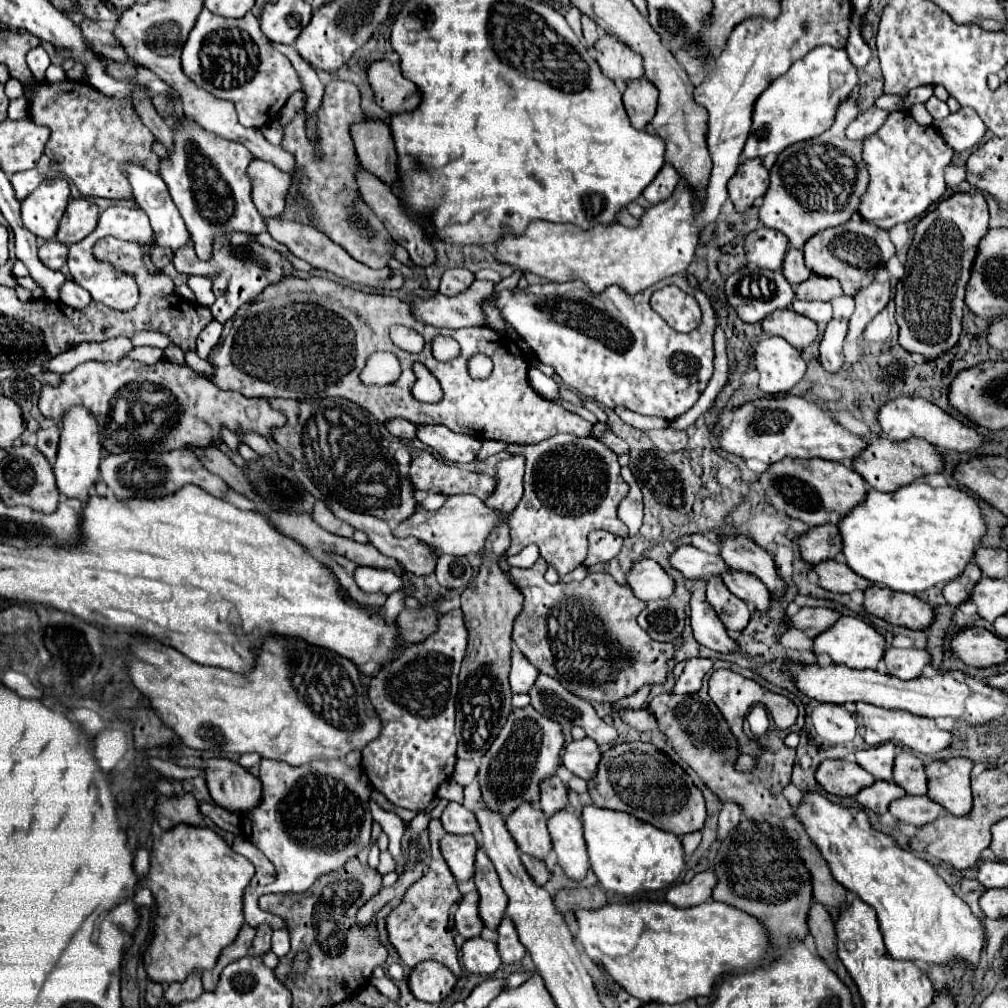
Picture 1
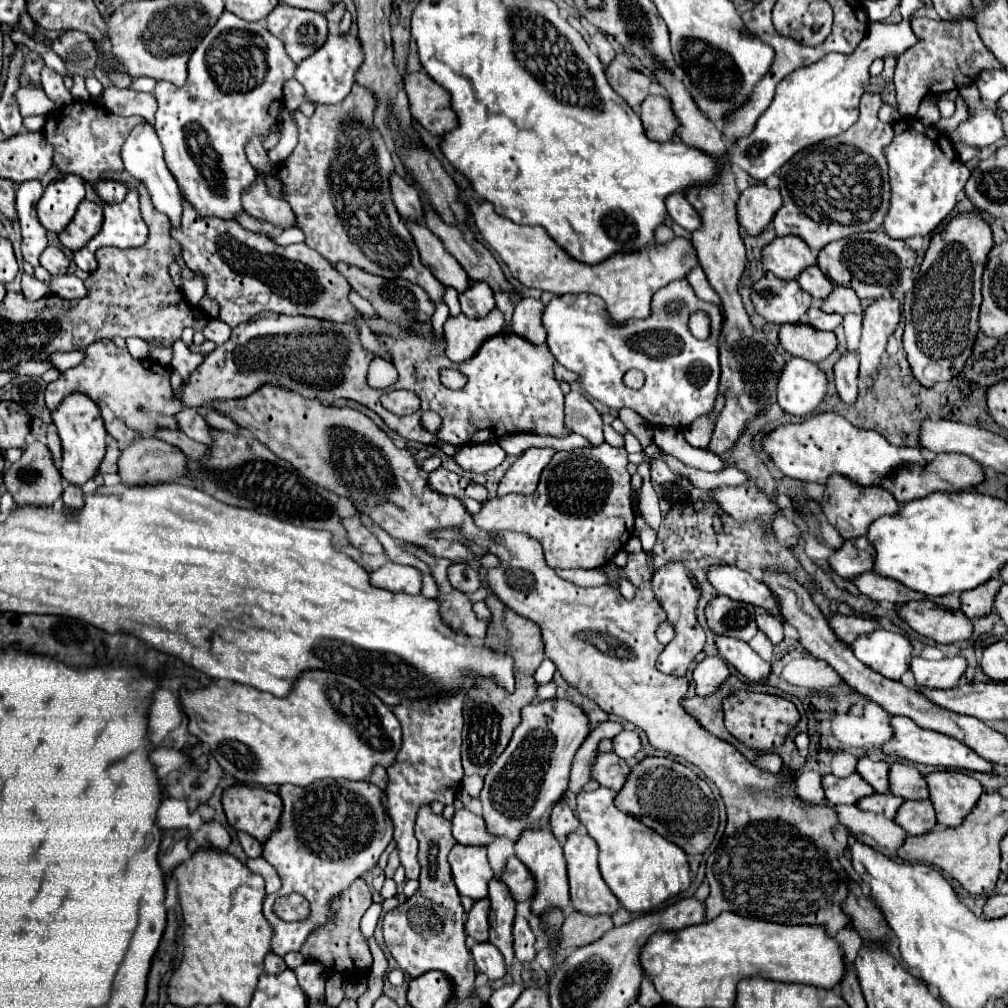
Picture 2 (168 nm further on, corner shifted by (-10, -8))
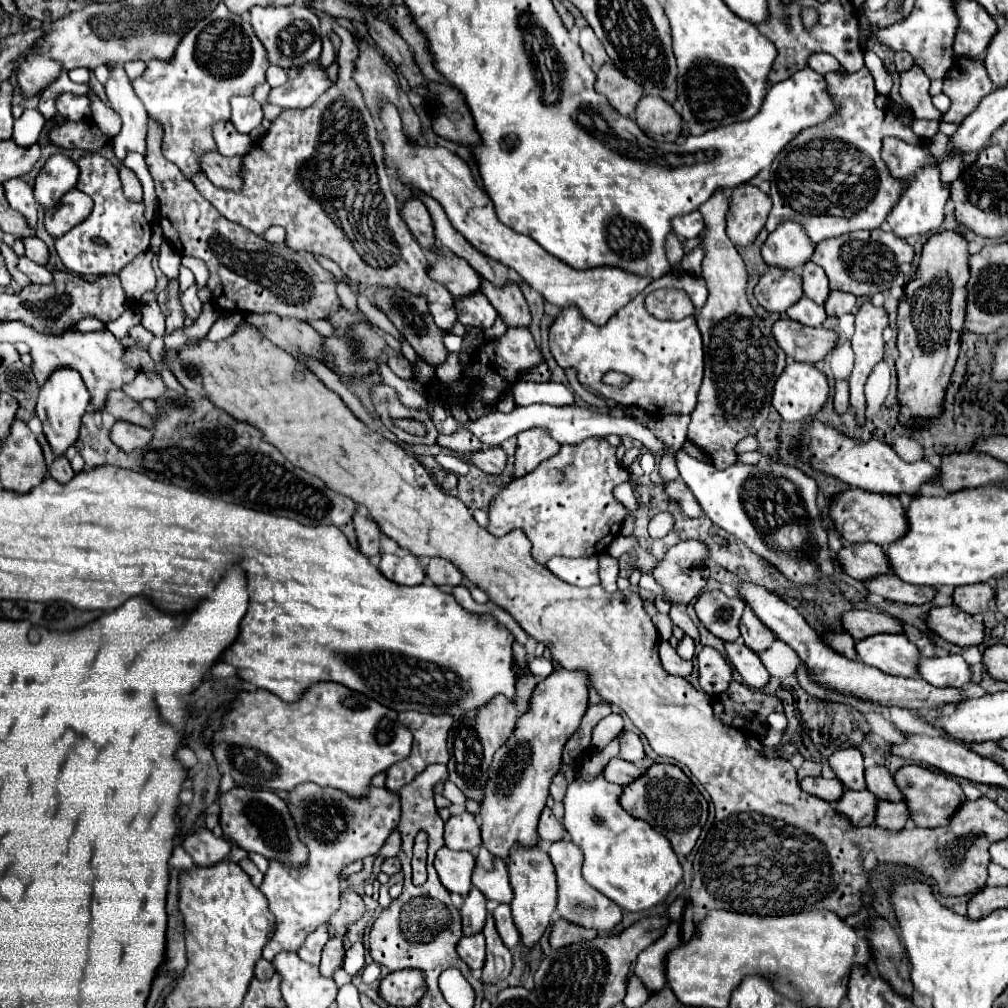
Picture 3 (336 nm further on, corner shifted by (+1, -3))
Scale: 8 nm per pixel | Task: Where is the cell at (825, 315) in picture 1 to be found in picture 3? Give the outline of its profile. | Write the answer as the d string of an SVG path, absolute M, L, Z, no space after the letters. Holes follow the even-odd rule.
M802 297L796 305L792 305L786 315L802 325L808 325L808 327L820 327L826 319L826 313L824 313L824 307L810 301L808 297Z

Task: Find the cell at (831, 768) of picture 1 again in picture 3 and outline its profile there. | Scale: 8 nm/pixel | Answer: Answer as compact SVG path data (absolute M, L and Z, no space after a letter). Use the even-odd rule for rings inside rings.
M804 777L800 781L800 787L802 791L816 795L828 803L836 803L844 793L844 787L842 783L838 783L838 779L824 779L824 777Z

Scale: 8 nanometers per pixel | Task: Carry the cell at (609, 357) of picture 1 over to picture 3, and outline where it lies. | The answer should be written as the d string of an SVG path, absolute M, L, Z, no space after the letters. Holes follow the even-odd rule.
M672 269L670 273L662 275L662 279L652 281L632 303L622 307L602 327L582 319L582 313L576 307L566 307L560 309L558 317L548 329L548 345L560 367L574 367L578 371L578 381L584 387L596 391L598 395L604 393L604 399L612 399L618 405L640 407L654 415L654 419L668 413L692 413L698 403L698 389L704 373L704 347L696 317L690 315L684 321L660 321L644 309L644 297L660 287L682 287L692 299L694 307L704 307L708 299L702 277L692 277L686 271ZM610 369L630 375L632 381L626 387L610 387L602 383L602 375Z

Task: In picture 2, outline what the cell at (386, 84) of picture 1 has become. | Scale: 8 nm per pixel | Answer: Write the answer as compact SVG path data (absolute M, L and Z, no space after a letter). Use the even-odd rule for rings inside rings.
M407 74L405 76L405 90L411 104L411 114L419 120L423 128L431 134L443 136L457 128L457 114L451 108L451 96L427 74ZM445 102L445 108L443 108Z

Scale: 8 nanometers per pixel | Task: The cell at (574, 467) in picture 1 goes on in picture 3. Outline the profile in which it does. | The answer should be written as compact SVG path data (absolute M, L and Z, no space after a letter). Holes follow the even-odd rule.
M586 439L578 445L562 445L560 453L542 461L534 471L514 479L490 503L488 531L496 537L512 529L522 529L534 547L534 561L546 565L552 557L592 557L608 551L610 543L618 537L626 509L614 499L612 489L628 481L628 471L618 465L616 447L606 439Z

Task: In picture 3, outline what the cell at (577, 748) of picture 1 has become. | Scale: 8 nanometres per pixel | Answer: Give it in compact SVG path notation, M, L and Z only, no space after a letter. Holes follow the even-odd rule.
M614 757L608 761L608 765L604 767L602 771L604 779L610 781L610 783L618 783L618 785L628 785L630 781L634 781L636 777L642 775L642 771L630 763L630 761L624 761L620 757Z

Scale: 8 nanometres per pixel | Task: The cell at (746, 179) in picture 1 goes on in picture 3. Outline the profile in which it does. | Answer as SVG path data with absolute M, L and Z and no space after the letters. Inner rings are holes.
M750 183L738 185L732 191L730 211L726 215L728 237L736 245L750 245L764 227L770 209L772 201L762 189Z

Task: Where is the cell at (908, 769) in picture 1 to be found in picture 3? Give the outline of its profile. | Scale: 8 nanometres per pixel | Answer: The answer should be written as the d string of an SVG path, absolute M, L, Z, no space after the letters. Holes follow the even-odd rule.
M874 765L866 769L866 783L868 783L868 791L878 795L878 799L904 801L900 787L894 783L894 775L884 765Z

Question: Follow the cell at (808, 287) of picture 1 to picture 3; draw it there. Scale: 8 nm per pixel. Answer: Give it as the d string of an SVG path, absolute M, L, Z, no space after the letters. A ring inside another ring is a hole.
M832 291L824 303L826 315L832 317L840 317L844 313L852 313L856 309L856 297L850 293L842 293L842 291Z

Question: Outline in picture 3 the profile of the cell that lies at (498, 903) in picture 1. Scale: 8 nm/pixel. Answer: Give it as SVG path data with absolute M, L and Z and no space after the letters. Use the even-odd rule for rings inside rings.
M492 913L486 917L486 925L482 935L486 937L486 965L482 969L482 981L484 983L496 983L500 979L506 979L512 969L512 953L502 943Z

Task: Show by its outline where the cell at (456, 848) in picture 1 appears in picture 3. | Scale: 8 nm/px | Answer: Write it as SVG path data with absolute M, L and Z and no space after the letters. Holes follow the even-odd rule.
M442 847L436 853L434 867L438 871L438 877L442 885L452 891L460 893L462 897L468 895L472 883L472 871L474 871L474 855L470 851L452 851L448 847Z

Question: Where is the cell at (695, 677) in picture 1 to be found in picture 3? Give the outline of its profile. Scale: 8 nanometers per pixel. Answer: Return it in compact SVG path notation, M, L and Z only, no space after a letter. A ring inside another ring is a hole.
M702 647L702 651L698 653L698 673L700 673L700 687L710 697L726 691L732 679L732 669L728 661L712 647Z

